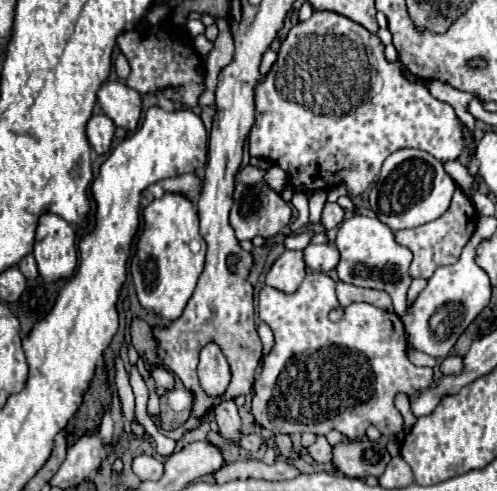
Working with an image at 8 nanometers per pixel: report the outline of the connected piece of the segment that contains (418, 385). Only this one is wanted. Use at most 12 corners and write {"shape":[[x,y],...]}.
{"shape":[[309,272],[263,286],[275,344],[253,384],[273,434],[397,436],[433,384],[401,318]]}

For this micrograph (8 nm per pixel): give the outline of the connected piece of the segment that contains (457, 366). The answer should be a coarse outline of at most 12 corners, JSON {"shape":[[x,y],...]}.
{"shape":[[449,356],[439,364],[445,376],[457,376],[465,364],[461,356]]}

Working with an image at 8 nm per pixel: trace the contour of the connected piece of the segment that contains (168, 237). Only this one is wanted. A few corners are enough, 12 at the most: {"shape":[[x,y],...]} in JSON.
{"shape":[[185,196],[143,208],[131,256],[141,306],[177,320],[203,272]]}

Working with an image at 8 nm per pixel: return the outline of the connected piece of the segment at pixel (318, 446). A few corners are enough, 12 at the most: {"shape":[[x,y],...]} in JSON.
{"shape":[[317,436],[317,442],[307,448],[319,464],[333,460],[333,448],[325,436]]}

